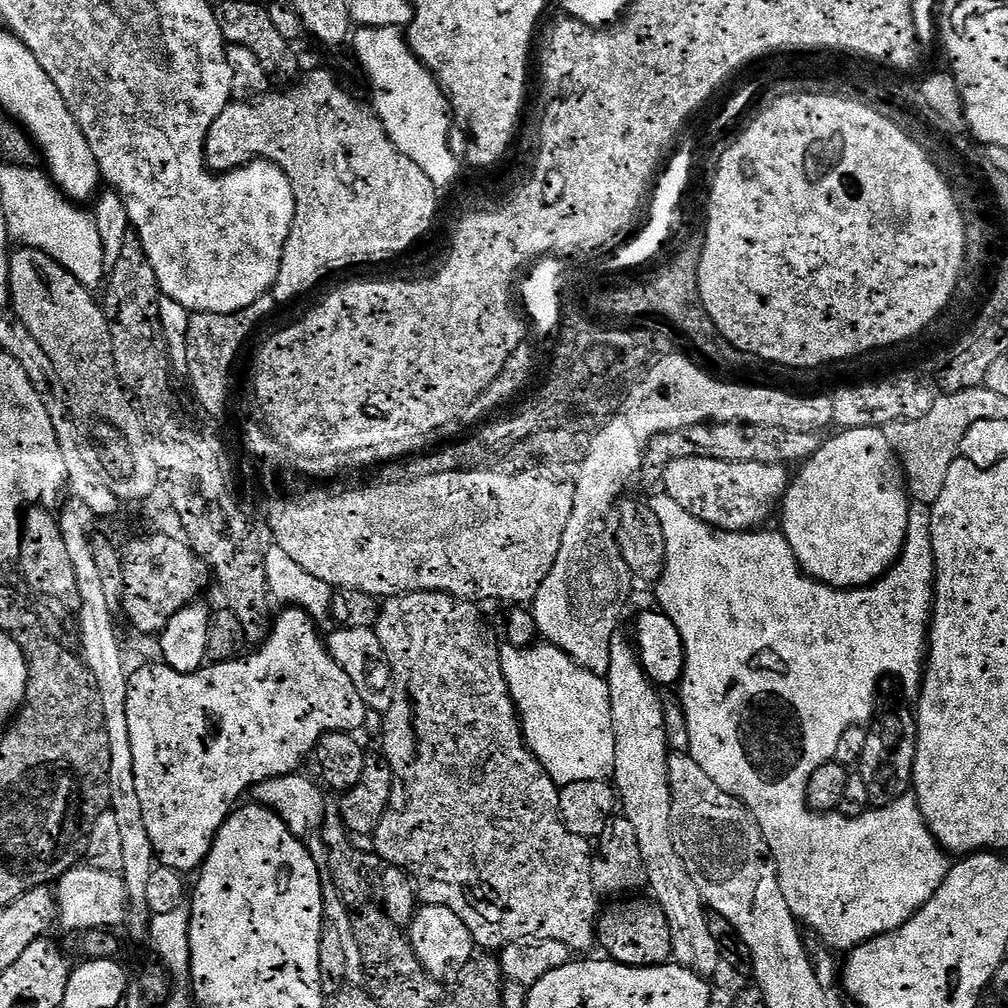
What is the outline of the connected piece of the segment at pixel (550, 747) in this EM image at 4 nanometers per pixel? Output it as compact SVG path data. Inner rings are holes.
M537 642L519 653L517 668L505 667L504 677L520 714L524 740L558 786L570 782L608 780L616 771L616 735L612 729L612 692L603 675L582 668L551 642Z

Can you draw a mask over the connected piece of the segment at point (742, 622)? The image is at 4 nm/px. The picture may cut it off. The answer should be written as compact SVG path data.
M671 510L659 513L662 522L662 534L666 538L666 562L664 572L655 585L656 596L660 599L659 607L668 616L682 634L684 642L684 679L678 685L680 704L684 707L684 718L688 722L687 751L692 760L714 778L714 782L726 794L735 800L741 800L758 822L762 834L768 843L768 849L776 860L776 869L780 875L782 894L796 916L797 921L805 929L817 932L832 948L851 950L859 944L865 944L876 936L898 930L916 913L942 886L950 867L949 857L940 843L932 837L928 823L922 818L922 810L918 806L915 795L897 796L885 808L873 807L863 816L842 816L825 814L810 807L810 785L812 775L820 766L829 763L838 750L838 742L842 734L855 724L867 725L877 711L876 691L880 688L883 676L901 676L904 684L913 690L919 689L926 671L926 653L930 647L930 625L932 622L932 605L936 587L936 555L930 550L924 552L905 551L889 572L867 588L832 588L821 580L814 580L800 567L798 558L785 538L783 531L753 530L751 532L722 532L694 518L694 514Z

